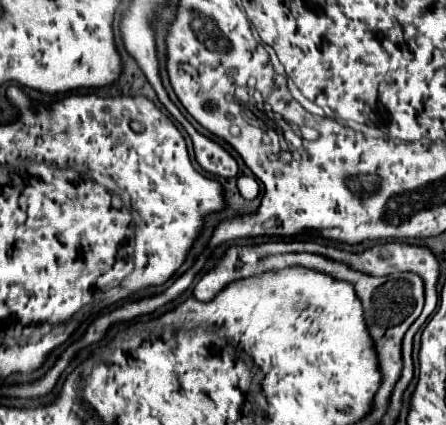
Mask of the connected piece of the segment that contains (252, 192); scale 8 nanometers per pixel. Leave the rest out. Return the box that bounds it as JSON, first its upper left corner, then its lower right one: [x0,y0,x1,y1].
[237,175,259,200]

